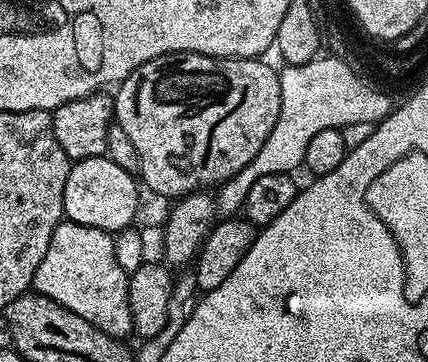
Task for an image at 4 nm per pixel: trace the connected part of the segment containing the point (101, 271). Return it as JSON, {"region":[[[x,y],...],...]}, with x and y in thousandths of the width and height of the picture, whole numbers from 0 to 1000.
{"region":[[[152,605],[126,635],[117,680],[107,680],[107,713],[98,713],[98,735],[89,735],[79,796],[107,823],[154,845],[154,856],[173,856],[182,878],[201,878],[201,890],[250,928],[299,934],[290,928],[311,925],[299,768],[301,754],[290,751],[285,735],[276,735],[276,713],[266,713],[264,644]]]}

